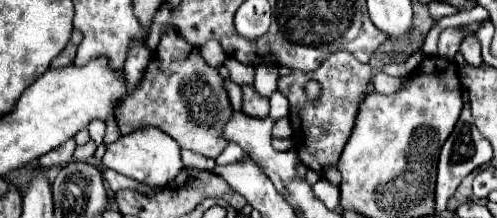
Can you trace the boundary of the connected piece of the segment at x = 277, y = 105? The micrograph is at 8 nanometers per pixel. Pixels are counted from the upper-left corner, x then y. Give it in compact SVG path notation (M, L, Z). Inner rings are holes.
M276 91L269 98L270 112L269 117L280 119L289 115L289 102L280 91Z

